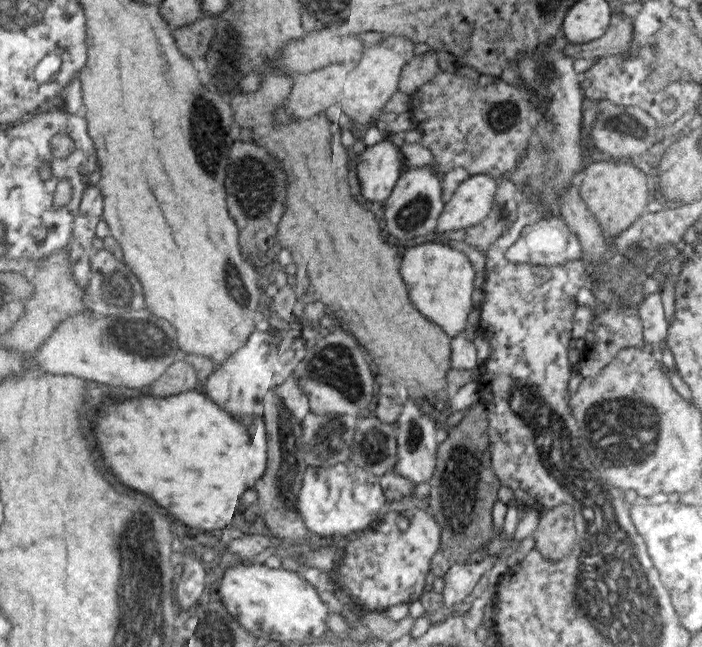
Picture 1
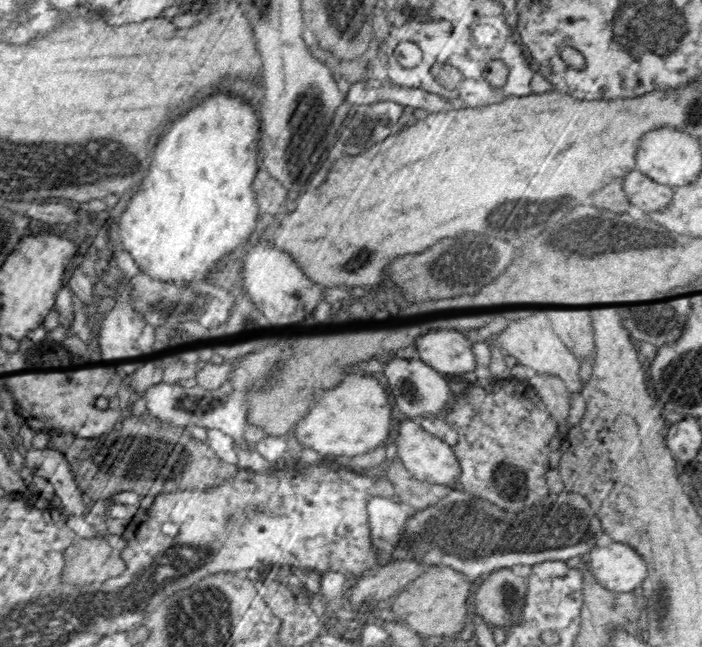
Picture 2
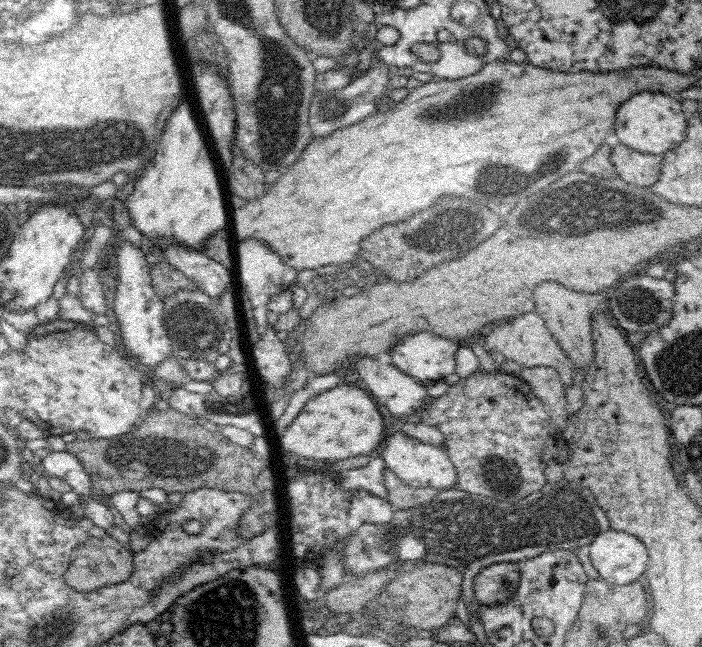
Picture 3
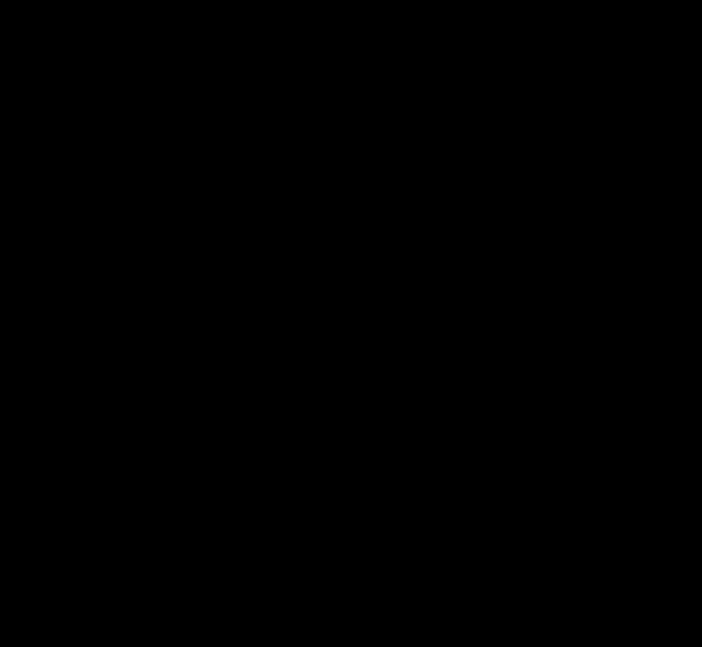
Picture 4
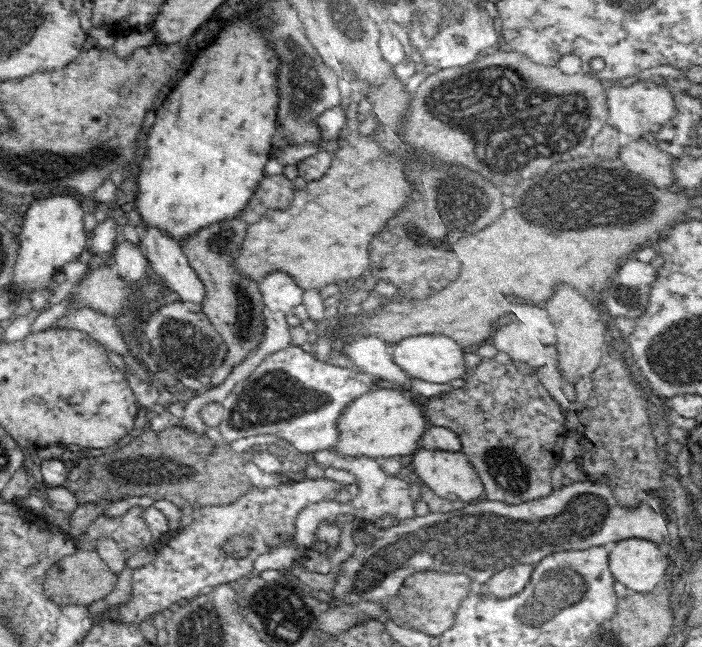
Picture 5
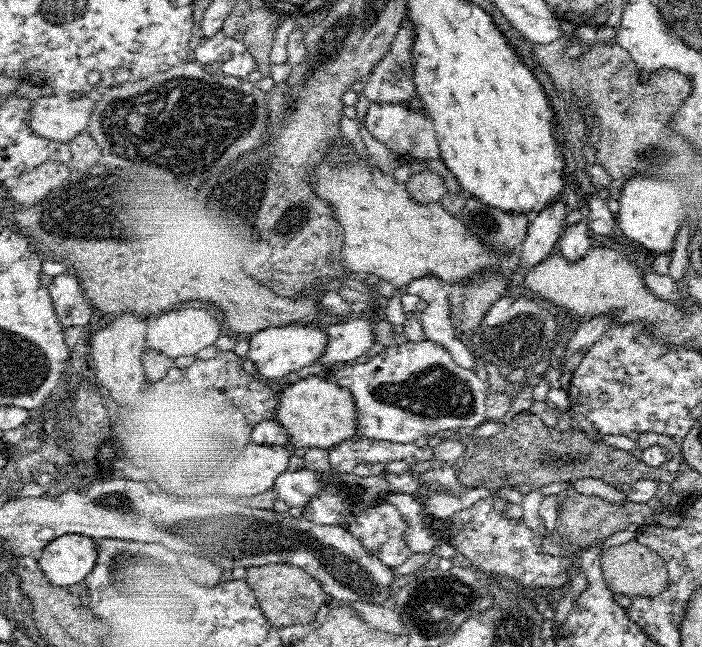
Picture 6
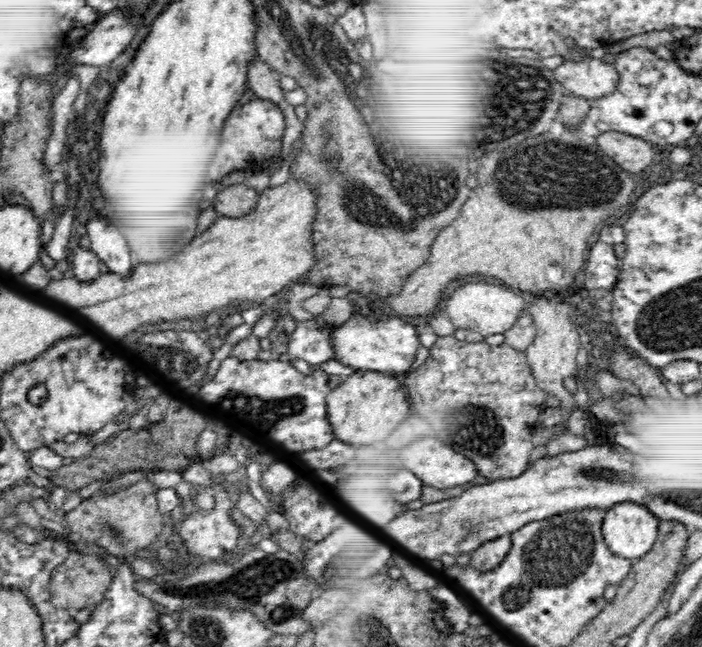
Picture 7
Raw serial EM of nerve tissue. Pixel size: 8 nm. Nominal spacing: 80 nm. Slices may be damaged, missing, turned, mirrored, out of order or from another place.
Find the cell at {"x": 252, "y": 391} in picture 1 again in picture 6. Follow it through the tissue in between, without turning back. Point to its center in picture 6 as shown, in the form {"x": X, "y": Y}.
{"x": 436, "y": 322}

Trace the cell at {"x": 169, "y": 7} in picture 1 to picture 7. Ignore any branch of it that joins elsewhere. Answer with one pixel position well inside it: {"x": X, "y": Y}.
{"x": 634, "y": 155}

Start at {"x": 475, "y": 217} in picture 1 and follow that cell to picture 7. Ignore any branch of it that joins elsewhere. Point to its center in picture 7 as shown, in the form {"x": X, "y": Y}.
{"x": 429, "y": 458}

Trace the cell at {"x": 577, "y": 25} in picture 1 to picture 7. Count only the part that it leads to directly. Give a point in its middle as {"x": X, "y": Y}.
{"x": 630, "y": 530}

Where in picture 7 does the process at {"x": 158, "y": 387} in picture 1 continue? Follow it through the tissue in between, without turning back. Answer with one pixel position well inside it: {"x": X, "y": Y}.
{"x": 235, "y": 201}

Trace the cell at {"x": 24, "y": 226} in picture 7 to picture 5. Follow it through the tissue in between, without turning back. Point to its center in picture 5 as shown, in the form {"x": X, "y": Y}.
{"x": 52, "y": 233}

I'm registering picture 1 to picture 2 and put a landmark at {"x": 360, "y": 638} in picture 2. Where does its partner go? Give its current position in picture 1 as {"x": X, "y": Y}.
{"x": 644, "y": 275}

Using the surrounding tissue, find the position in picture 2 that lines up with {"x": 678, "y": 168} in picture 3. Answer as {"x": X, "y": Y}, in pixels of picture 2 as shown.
{"x": 692, "y": 201}

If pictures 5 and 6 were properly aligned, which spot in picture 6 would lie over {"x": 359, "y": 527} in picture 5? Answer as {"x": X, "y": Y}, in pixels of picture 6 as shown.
{"x": 351, "y": 518}

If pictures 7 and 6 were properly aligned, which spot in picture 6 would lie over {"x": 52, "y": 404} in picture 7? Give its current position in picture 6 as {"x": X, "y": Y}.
{"x": 646, "y": 400}

